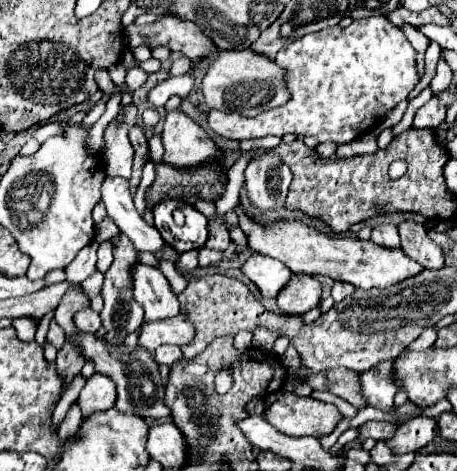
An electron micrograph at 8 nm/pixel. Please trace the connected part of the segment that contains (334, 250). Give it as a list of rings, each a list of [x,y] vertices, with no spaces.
[[[235,205],[235,213],[239,217],[239,227],[247,237],[251,251],[279,259],[285,263],[291,273],[305,273],[305,275],[327,275],[333,281],[351,283],[359,289],[371,287],[389,287],[403,279],[409,279],[423,271],[423,267],[409,259],[401,249],[387,249],[379,247],[373,241],[349,239],[349,237],[329,237],[327,233],[305,225],[303,221],[281,219],[271,225],[259,225],[251,217],[241,211],[241,205]]]

